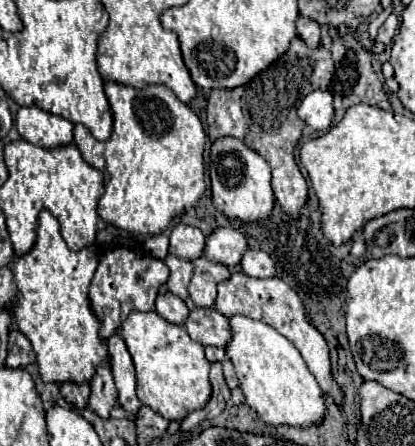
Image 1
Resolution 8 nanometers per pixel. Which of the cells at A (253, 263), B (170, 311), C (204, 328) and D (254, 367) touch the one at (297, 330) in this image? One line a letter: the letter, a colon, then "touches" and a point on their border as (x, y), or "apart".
A: touches (255, 277)
B: apart
C: touches (220, 312)
D: touches (287, 340)

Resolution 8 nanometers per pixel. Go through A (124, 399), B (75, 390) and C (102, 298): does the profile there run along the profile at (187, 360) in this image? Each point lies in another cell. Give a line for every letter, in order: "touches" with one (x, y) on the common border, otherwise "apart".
A: touches (133, 365)
B: apart
C: touches (132, 312)

